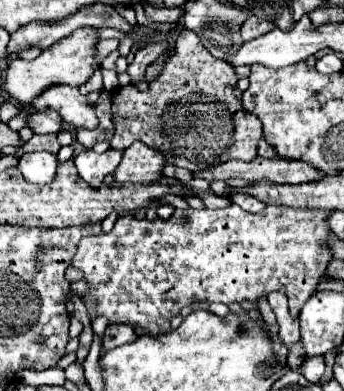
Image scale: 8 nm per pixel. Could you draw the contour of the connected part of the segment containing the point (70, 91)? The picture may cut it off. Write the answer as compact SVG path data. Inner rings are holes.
M64 86L52 88L40 96L40 100L32 102L34 108L52 108L64 116L64 122L72 128L96 128L98 126L98 116L96 116L96 106L88 102L88 96L82 94L74 86Z

